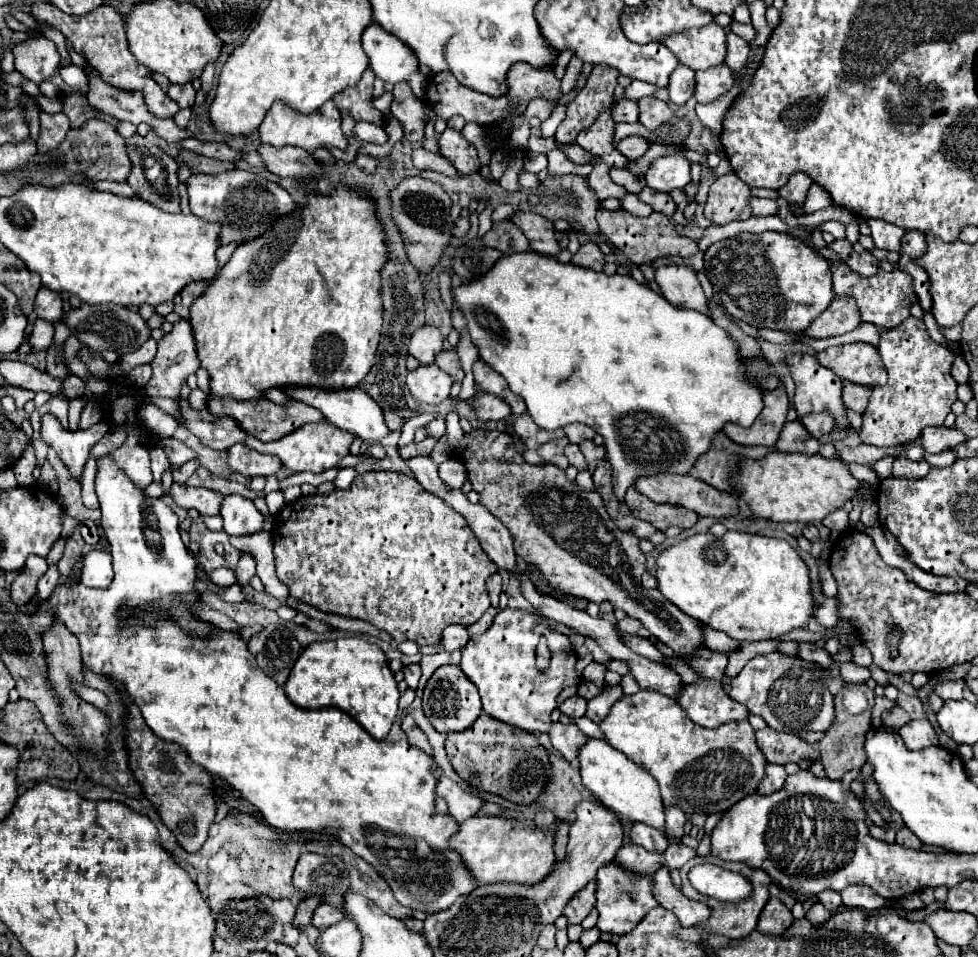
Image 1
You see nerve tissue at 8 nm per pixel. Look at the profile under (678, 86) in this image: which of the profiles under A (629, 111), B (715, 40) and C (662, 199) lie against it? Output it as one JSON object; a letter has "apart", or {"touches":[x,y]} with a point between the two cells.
{"A":"apart","B":{"touches":[688,67]},"C":"apart"}

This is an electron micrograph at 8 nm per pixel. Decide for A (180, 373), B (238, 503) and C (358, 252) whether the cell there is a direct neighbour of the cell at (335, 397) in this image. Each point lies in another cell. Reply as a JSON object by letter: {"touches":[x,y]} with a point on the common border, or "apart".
{"A":"apart","B":"apart","C":{"touches":[318,386]}}

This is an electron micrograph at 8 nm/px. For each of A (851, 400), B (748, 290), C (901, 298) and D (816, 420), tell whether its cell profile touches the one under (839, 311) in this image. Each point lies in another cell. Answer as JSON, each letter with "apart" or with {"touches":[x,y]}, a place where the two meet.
{"A":"apart","B":{"touches":[819,315]},"C":{"touches":[853,302]},"D":"apart"}

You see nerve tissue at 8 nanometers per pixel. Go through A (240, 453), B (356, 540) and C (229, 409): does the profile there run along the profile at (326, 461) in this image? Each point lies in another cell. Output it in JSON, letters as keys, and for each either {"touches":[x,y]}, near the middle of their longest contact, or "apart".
{"A":{"touches":[264,453]},"B":"apart","C":{"touches":[283,435]}}

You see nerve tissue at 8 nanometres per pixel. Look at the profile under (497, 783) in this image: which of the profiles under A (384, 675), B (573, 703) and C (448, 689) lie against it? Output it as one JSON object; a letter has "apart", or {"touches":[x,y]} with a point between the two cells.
{"A":"apart","B":"apart","C":{"touches":[467,727]}}

